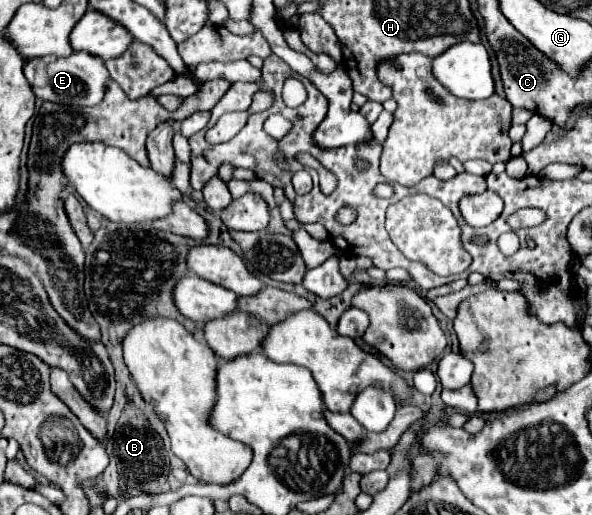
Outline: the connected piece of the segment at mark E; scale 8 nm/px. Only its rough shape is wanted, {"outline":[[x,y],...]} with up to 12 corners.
{"outline":[[87,52],[31,58],[39,100],[95,106],[109,72]]}

